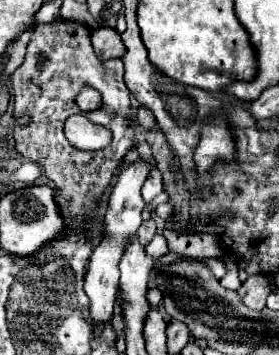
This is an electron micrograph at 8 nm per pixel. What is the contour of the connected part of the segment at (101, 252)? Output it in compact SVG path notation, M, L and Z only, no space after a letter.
M139 162L133 164L129 168L125 168L119 174L117 184L113 186L113 194L109 198L109 208L105 214L105 232L103 232L103 240L97 244L97 248L93 250L91 258L89 258L89 266L87 266L87 274L85 274L85 294L91 300L91 318L95 322L107 322L113 316L113 306L115 306L115 292L119 286L119 260L125 252L125 248L129 246L129 242L133 240L135 232L141 226L141 212L145 208L145 202L141 198L141 186L145 182L149 174L149 164L147 162Z

